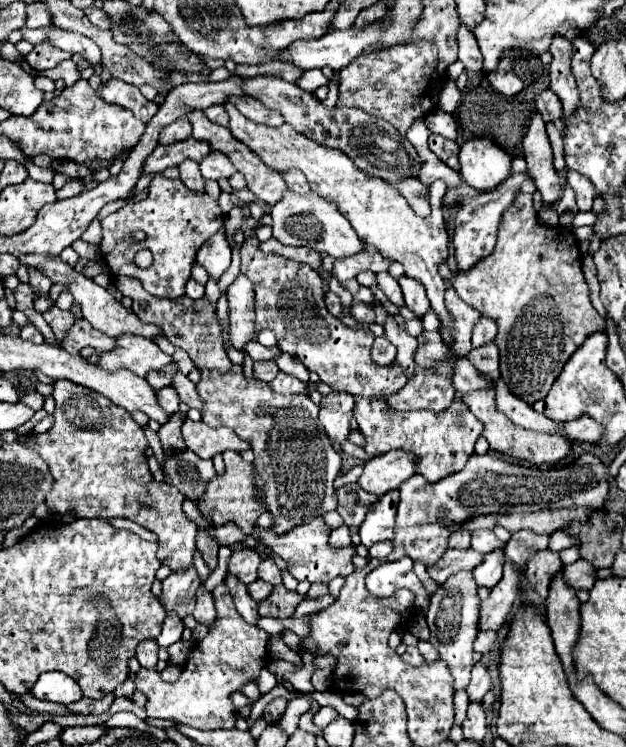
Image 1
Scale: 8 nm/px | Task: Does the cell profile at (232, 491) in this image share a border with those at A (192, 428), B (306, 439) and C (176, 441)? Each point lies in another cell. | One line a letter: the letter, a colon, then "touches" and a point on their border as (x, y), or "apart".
A: touches (233, 451)
B: touches (256, 489)
C: apart

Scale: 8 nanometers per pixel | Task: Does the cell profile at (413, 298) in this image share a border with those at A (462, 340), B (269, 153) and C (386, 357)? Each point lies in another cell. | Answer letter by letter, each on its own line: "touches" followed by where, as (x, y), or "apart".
A: apart
B: touches (424, 288)
C: apart

